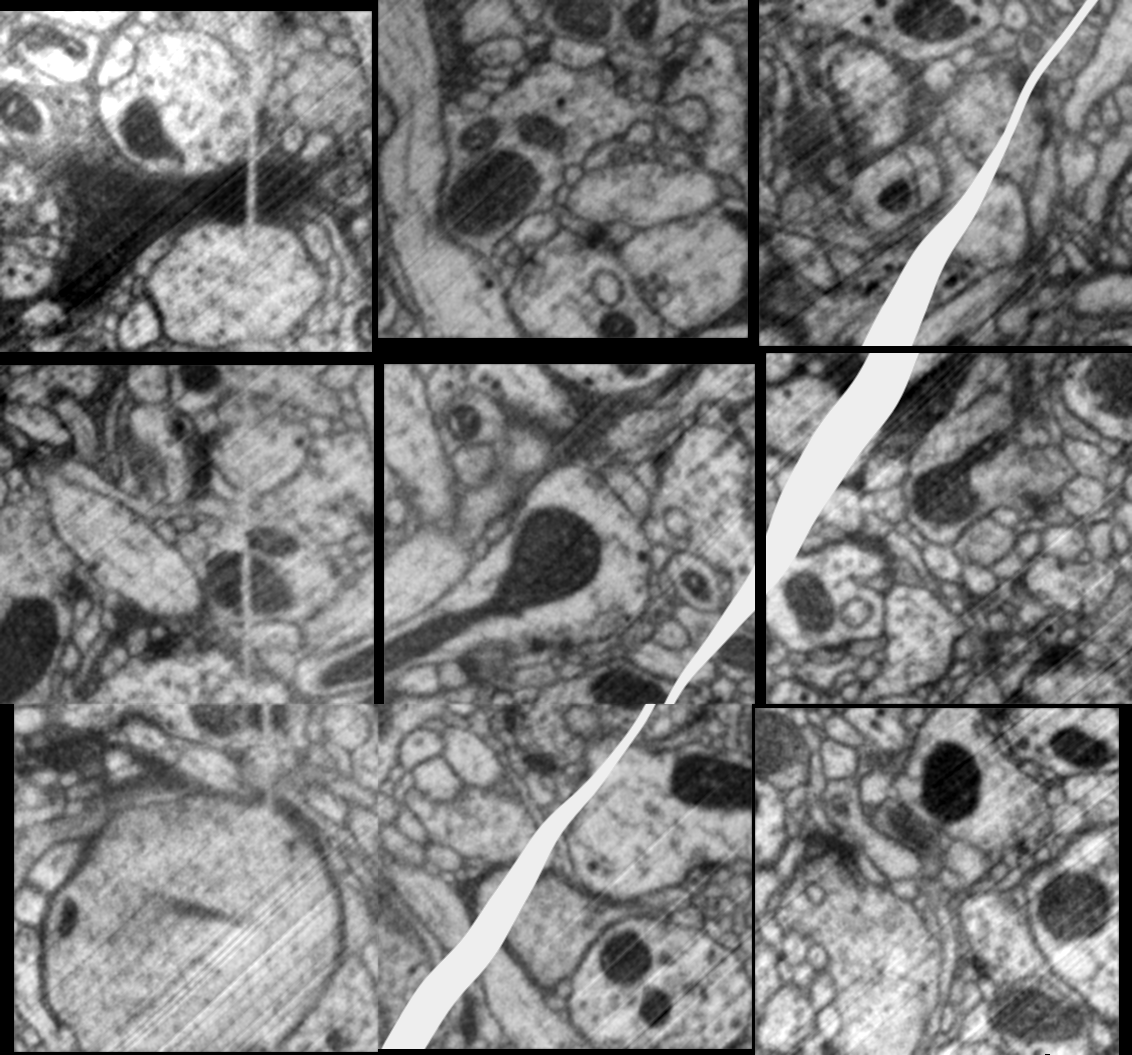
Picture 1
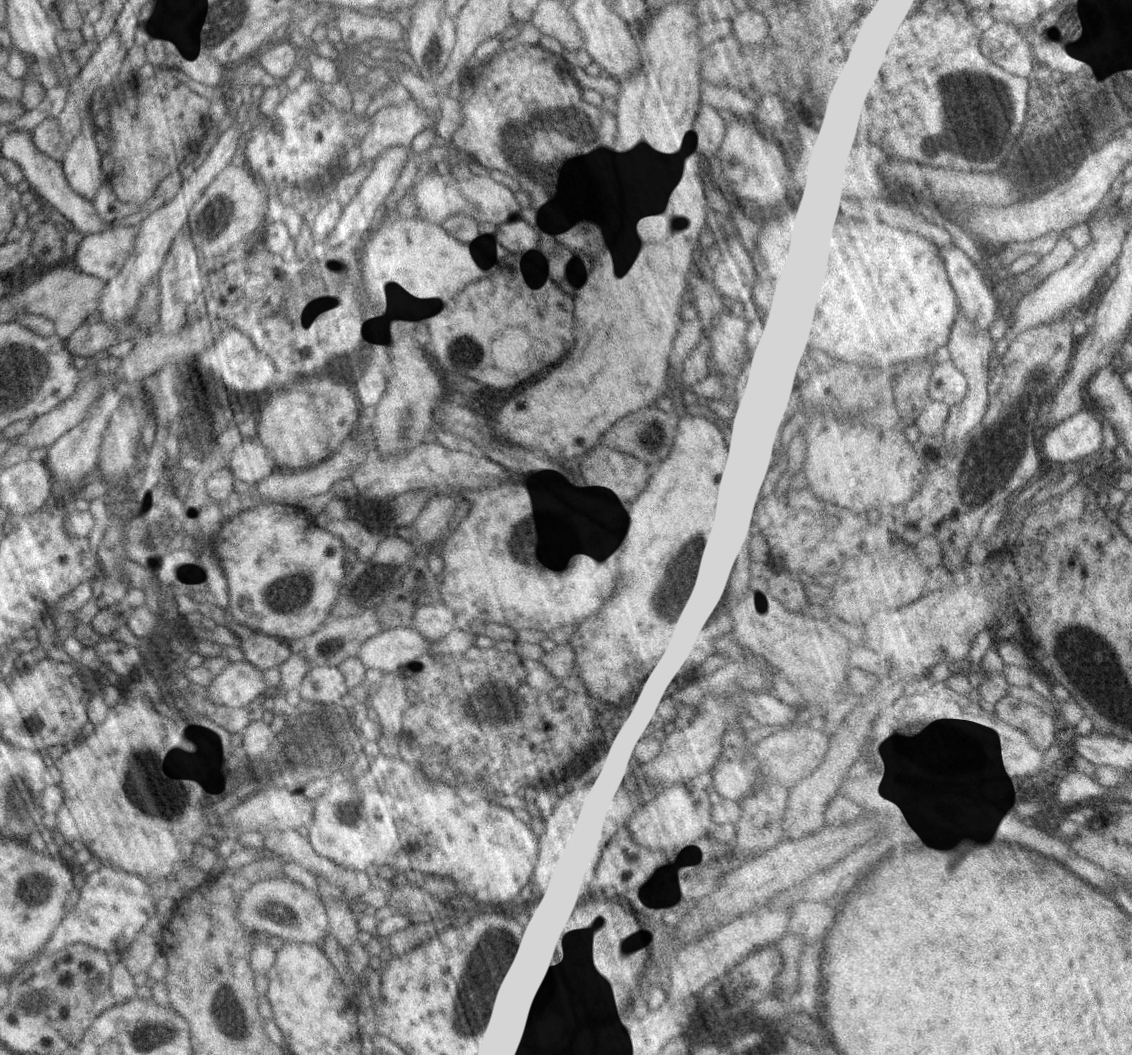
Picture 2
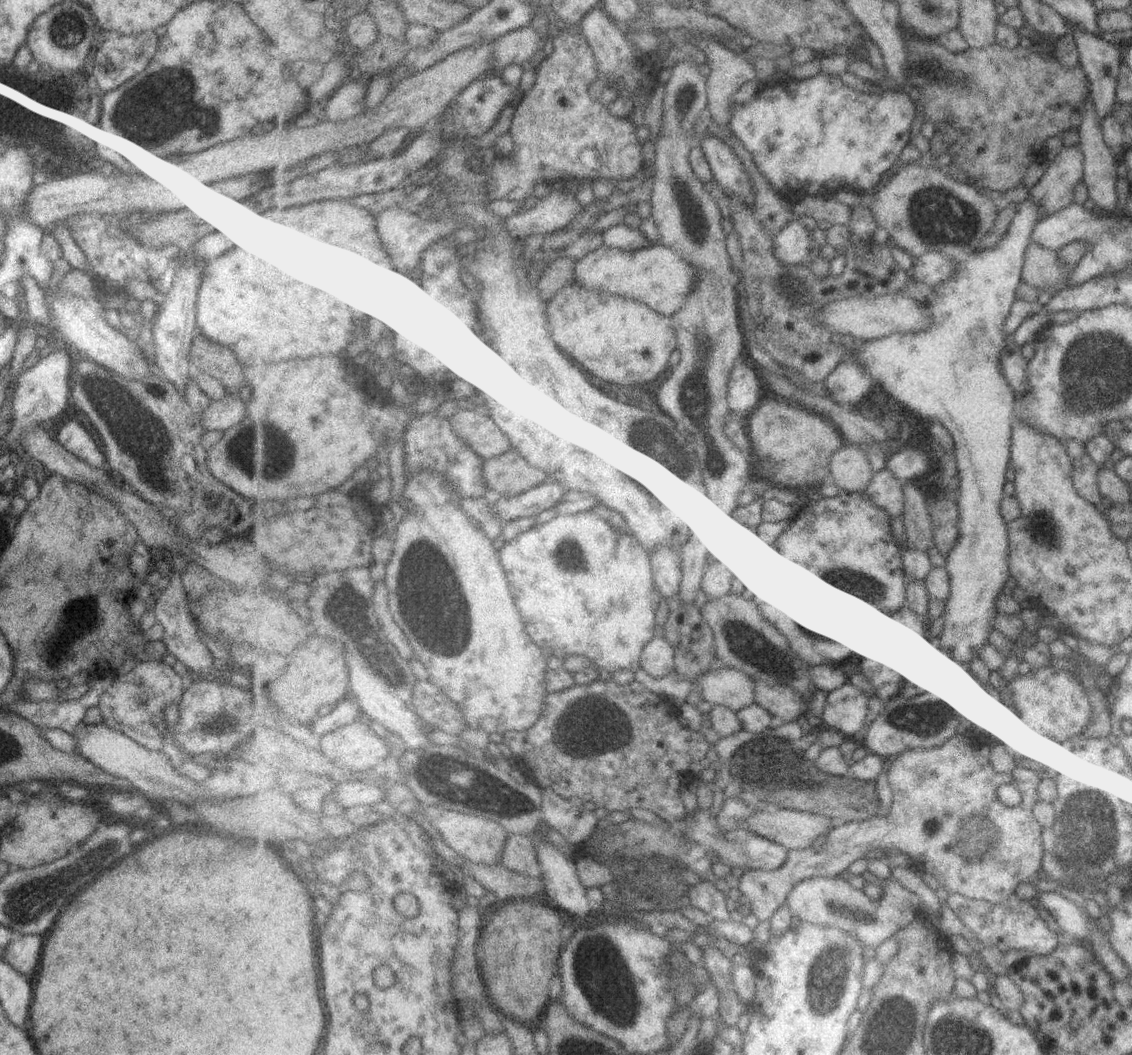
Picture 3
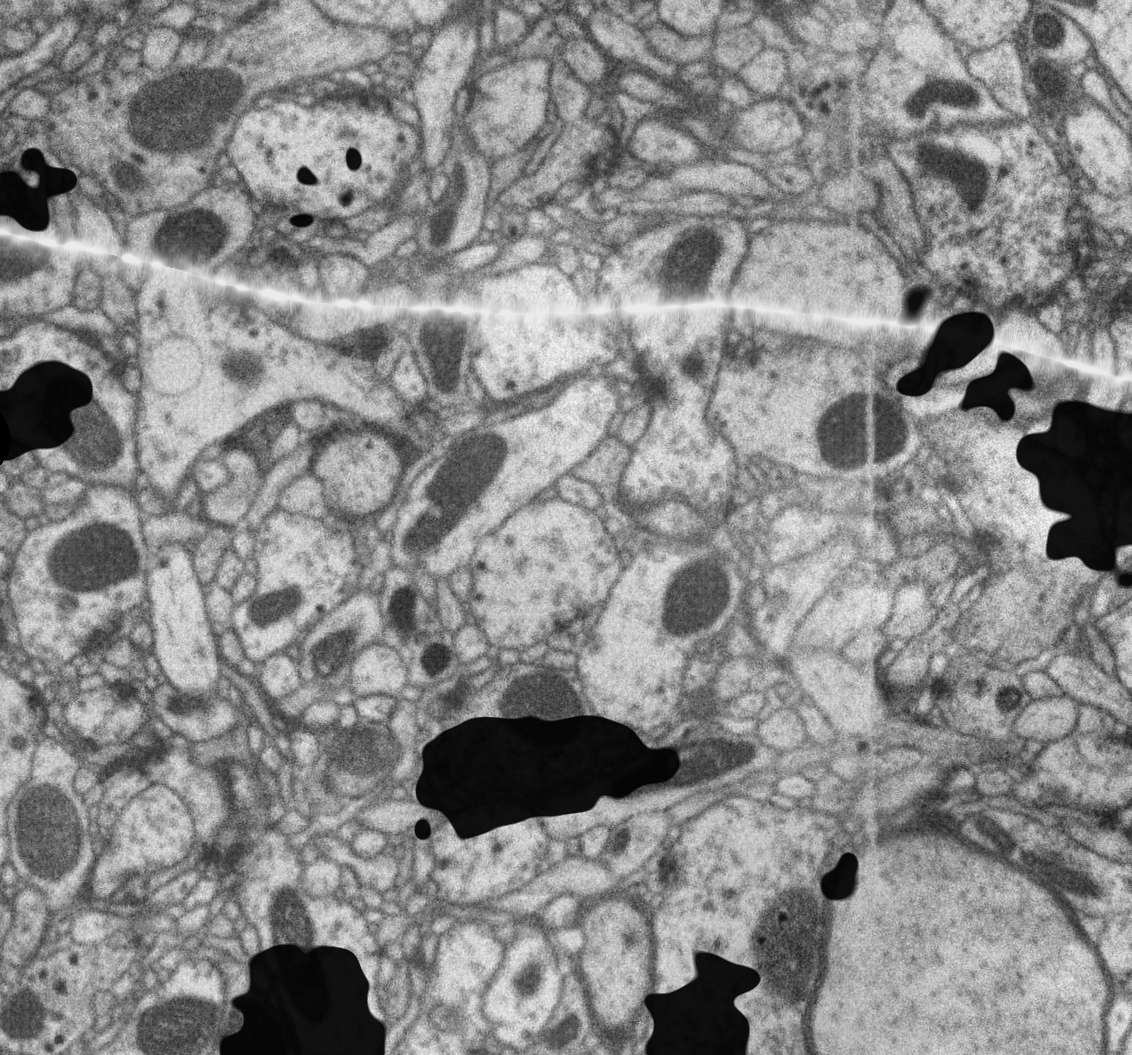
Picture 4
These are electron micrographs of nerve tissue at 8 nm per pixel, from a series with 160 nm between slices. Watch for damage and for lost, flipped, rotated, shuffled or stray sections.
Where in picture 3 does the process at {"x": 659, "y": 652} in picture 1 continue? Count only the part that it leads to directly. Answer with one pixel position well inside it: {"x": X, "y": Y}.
{"x": 728, "y": 688}

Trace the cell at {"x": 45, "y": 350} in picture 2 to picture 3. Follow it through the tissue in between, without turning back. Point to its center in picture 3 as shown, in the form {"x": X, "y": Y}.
{"x": 1113, "y": 363}

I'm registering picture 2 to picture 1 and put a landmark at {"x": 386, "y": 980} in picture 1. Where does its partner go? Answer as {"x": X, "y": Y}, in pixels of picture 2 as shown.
{"x": 739, "y": 1015}

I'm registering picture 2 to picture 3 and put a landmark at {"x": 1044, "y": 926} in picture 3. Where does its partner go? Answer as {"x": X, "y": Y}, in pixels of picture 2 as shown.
{"x": 72, "y": 909}

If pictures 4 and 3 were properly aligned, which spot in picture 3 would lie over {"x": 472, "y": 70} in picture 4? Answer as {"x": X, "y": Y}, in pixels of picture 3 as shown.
{"x": 667, "y": 46}

